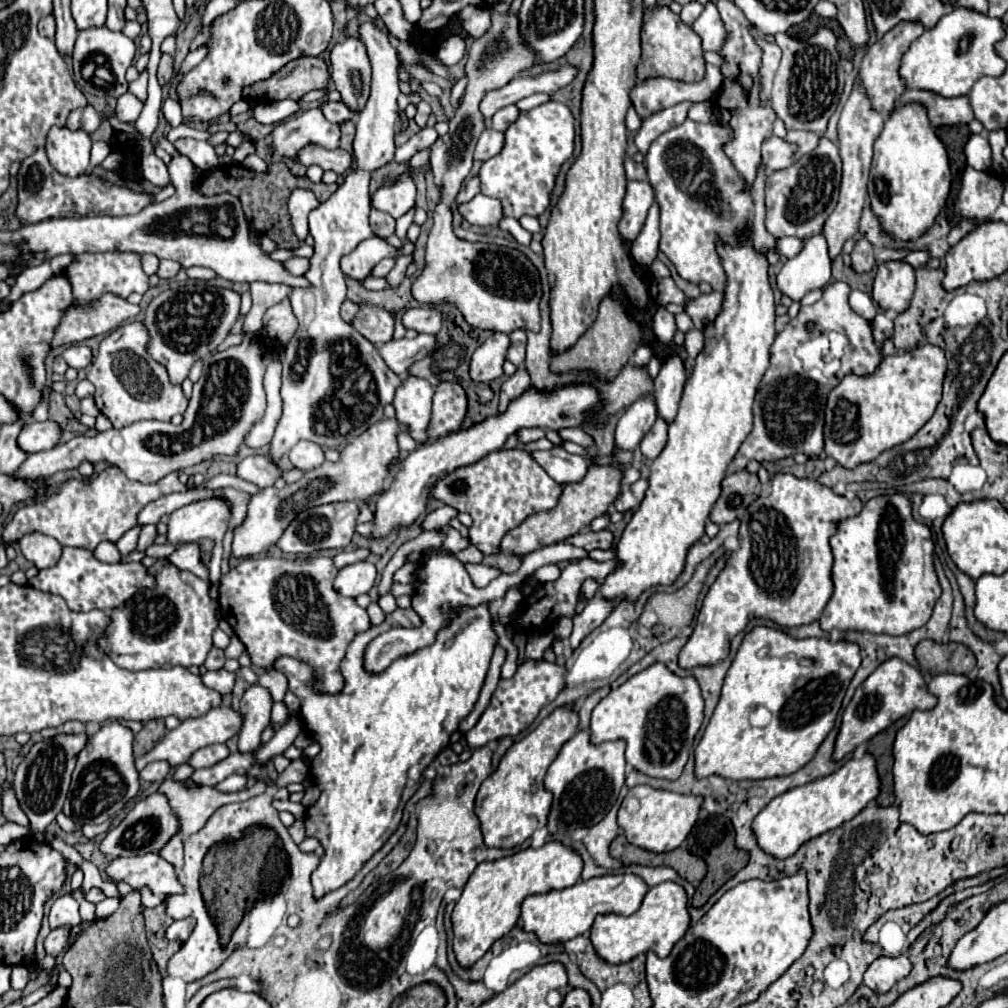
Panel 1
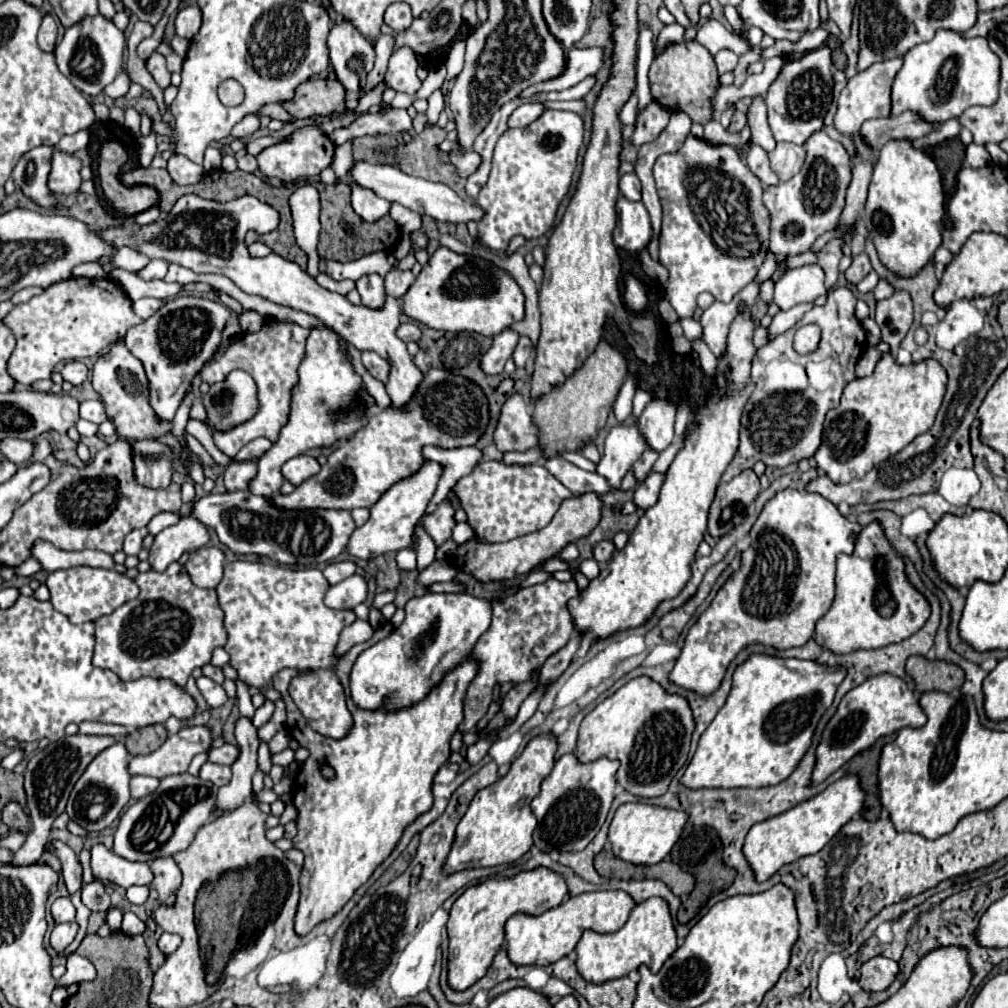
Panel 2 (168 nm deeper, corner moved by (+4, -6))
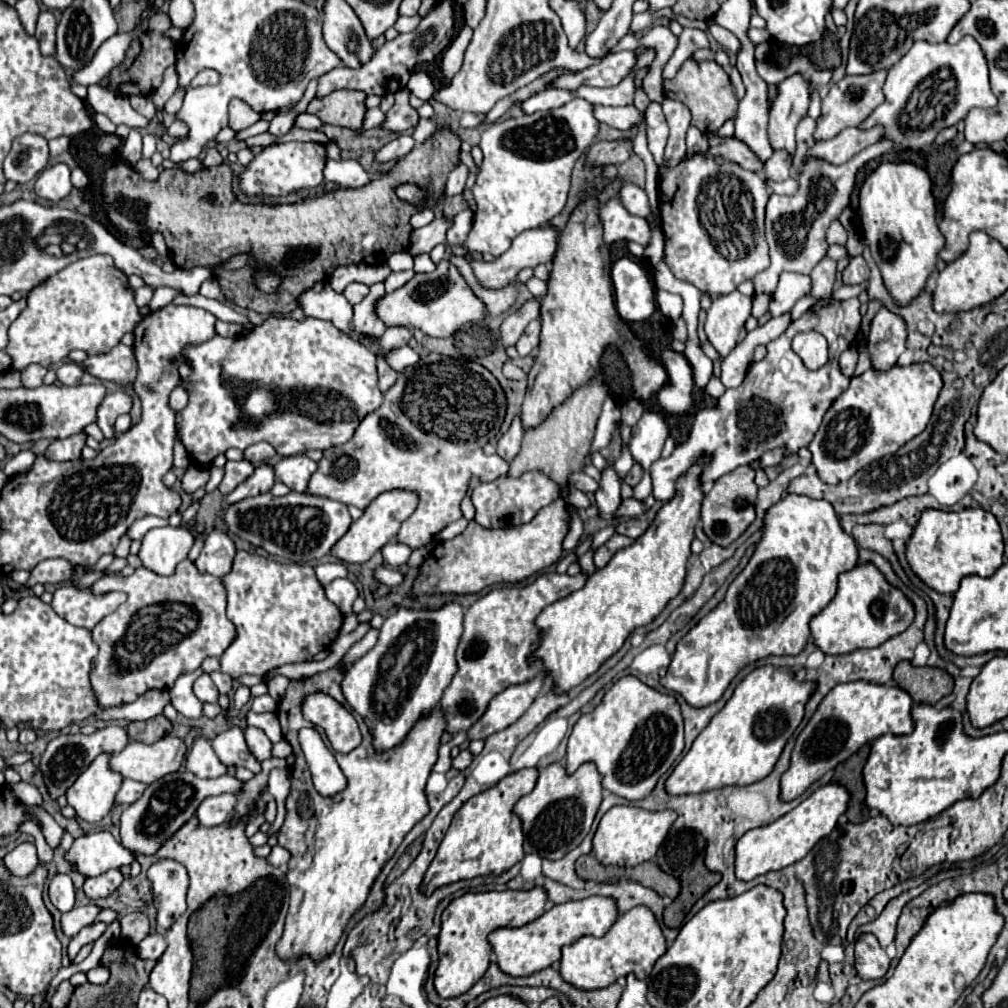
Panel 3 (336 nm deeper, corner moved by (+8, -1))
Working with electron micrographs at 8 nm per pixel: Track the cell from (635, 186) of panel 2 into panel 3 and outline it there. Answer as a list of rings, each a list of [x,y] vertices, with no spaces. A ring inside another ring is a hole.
[[[623,183],[623,187],[621,187],[621,203],[635,217],[647,217],[651,213],[645,191],[641,187],[633,185],[633,183]]]

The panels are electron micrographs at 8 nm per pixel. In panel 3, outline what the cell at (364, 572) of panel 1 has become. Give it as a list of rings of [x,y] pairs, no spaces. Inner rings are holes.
[[[335,579],[333,583],[329,583],[325,587],[325,595],[331,603],[335,603],[339,607],[339,611],[343,615],[353,613],[351,605],[357,599],[357,587],[349,579]]]

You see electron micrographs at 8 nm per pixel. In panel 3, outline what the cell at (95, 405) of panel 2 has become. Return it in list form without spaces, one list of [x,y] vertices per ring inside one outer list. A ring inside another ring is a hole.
[[[115,391],[111,395],[105,397],[105,401],[101,403],[99,407],[99,419],[97,419],[97,425],[101,427],[103,435],[111,441],[115,439],[115,419],[123,413],[129,413],[133,407],[133,399],[127,391]]]

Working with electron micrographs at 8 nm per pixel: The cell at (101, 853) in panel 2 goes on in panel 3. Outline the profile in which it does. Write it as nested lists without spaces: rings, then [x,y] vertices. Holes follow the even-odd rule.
[[[109,831],[87,833],[73,841],[65,853],[65,861],[85,877],[97,877],[109,869],[119,869],[135,861],[135,855],[121,847]]]

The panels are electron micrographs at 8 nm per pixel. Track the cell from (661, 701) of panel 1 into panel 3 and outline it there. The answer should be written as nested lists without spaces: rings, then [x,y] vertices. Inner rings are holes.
[[[621,677],[591,713],[581,715],[567,743],[565,771],[571,775],[579,765],[593,761],[601,773],[603,789],[617,797],[645,799],[659,777],[669,771],[683,751],[683,719],[673,695],[659,693],[637,677]]]

